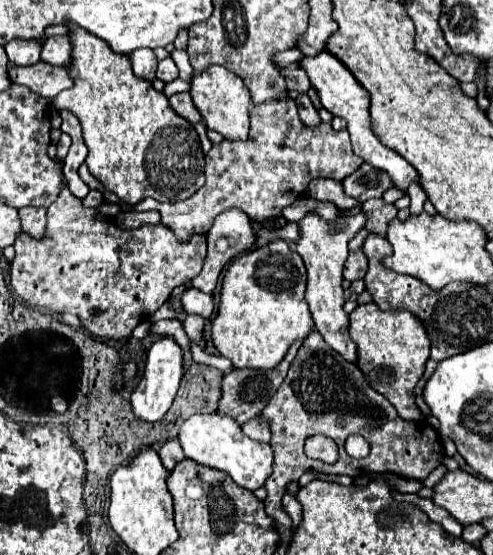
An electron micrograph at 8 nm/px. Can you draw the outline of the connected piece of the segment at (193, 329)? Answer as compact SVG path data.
M187 316L183 320L183 328L187 332L187 336L193 340L193 342L199 342L201 336L203 336L203 326L205 326L205 320L203 318L197 318L197 316Z

